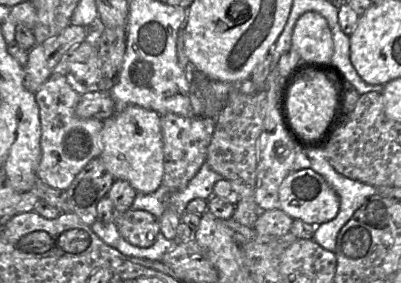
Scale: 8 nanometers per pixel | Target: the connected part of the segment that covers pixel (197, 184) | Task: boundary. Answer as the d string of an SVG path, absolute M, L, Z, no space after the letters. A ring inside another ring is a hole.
M205 162L186 188L175 195L175 207L179 215L186 211L191 200L195 198L208 200L213 195L215 183L221 179L223 178Z

